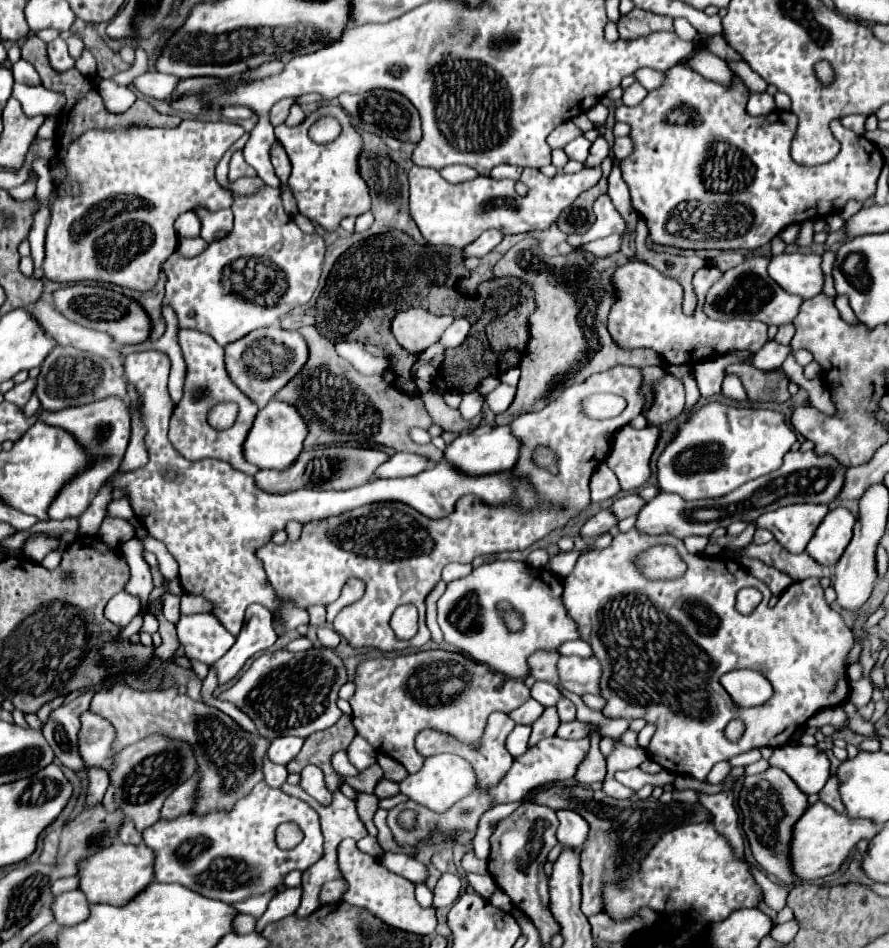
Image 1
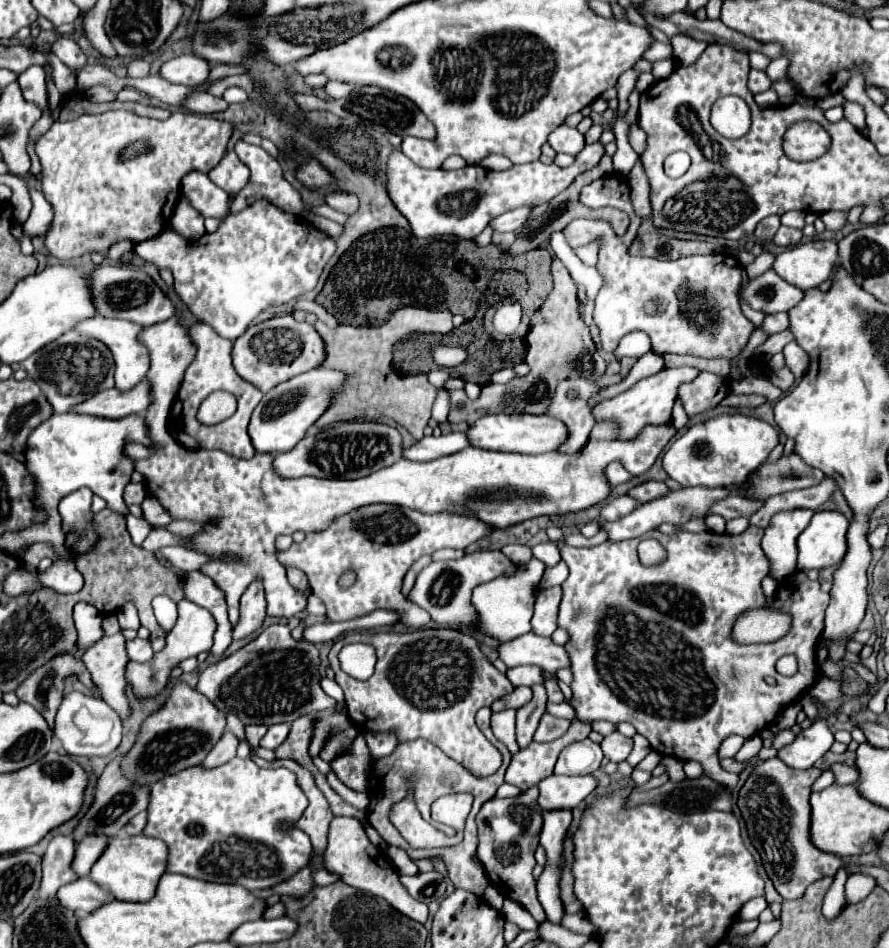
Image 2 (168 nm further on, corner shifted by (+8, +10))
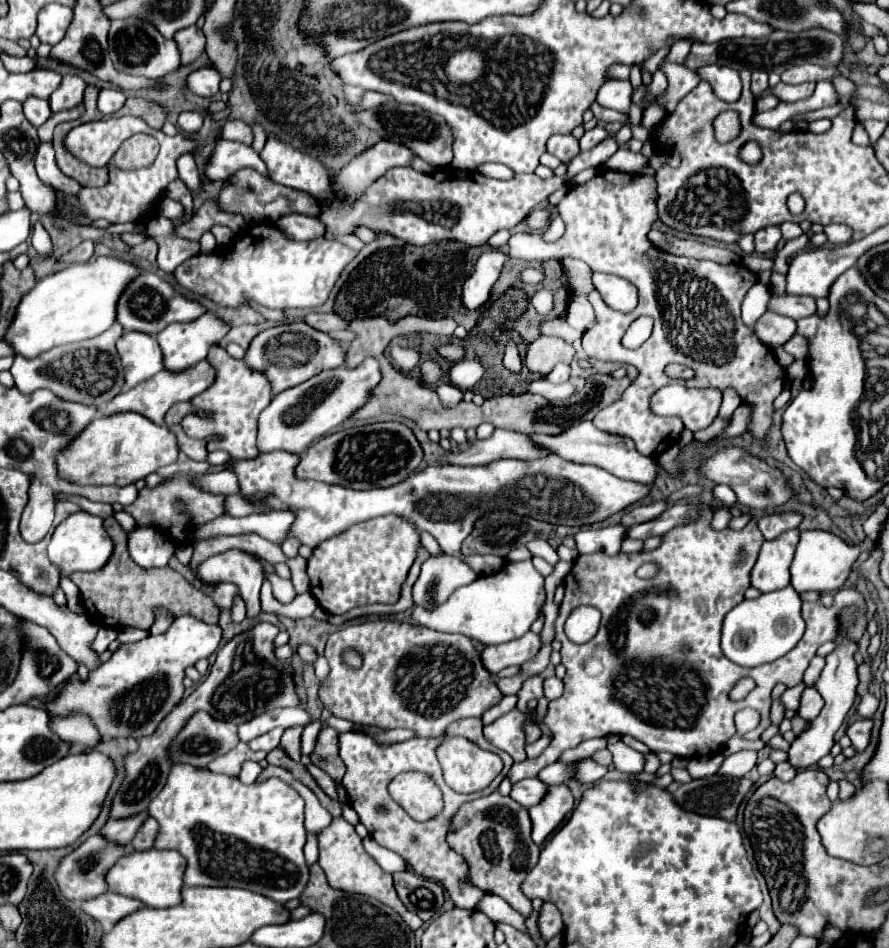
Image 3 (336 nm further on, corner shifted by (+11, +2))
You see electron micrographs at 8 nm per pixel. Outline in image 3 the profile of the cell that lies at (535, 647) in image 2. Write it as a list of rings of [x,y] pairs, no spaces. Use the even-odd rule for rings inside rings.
[[[527,632],[521,638],[515,638],[505,644],[485,646],[481,650],[481,662],[487,668],[489,674],[497,674],[507,666],[521,666],[527,662],[527,658],[533,658],[539,652],[539,636],[533,632]]]

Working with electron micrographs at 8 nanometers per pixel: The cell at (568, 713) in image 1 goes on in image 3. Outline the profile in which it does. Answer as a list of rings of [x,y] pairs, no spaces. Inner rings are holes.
[[[551,676],[545,680],[545,698],[547,700],[555,700],[563,694],[563,680],[559,680],[557,676]]]

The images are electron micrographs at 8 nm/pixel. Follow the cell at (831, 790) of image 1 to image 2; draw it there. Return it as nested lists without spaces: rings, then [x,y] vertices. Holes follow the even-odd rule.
[[[832,764],[830,770],[834,772],[836,784],[840,784],[840,786],[844,786],[844,784],[854,784],[854,782],[856,782],[858,772],[856,772],[854,766],[848,766],[848,764]]]

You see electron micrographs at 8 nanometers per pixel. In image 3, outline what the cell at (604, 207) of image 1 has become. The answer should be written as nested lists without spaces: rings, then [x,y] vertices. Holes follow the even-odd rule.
[[[605,170],[593,180],[573,186],[561,200],[559,214],[567,226],[565,236],[561,236],[557,242],[543,242],[541,234],[515,232],[509,238],[511,258],[549,260],[571,256],[587,262],[593,272],[607,272],[627,278],[639,290],[639,306],[629,314],[611,310],[596,290],[588,296],[591,306],[595,308],[597,326],[583,334],[583,350],[587,352],[587,356],[597,360],[629,362],[639,370],[635,384],[623,392],[619,402],[603,408],[593,418],[593,424],[601,430],[623,434],[635,440],[637,450],[643,456],[659,456],[661,452],[665,452],[671,444],[679,440],[683,422],[675,416],[655,416],[649,410],[649,396],[665,384],[677,382],[667,378],[663,368],[669,362],[681,362],[695,370],[695,378],[683,382],[687,388],[717,388],[721,392],[733,388],[739,398],[747,406],[751,406],[751,420],[747,432],[763,442],[773,424],[773,400],[785,388],[787,376],[785,370],[781,370],[781,366],[777,364],[773,350],[765,346],[741,320],[741,302],[747,290],[757,282],[757,276],[749,268],[743,268],[743,264],[723,266],[711,260],[673,256],[655,248],[647,238],[651,224],[657,220],[655,174],[643,176]],[[639,316],[653,318],[653,334],[635,350],[623,348],[621,338],[625,334],[625,328],[629,328],[631,322]],[[707,324],[721,324],[721,334],[709,332]],[[683,344],[699,344],[699,358],[695,360],[687,358],[687,354],[679,354],[679,346]]]

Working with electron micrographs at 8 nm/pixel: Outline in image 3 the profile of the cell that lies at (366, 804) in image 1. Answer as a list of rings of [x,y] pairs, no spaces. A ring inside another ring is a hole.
[[[323,722],[321,732],[317,736],[317,744],[311,752],[311,762],[315,766],[319,766],[321,770],[325,770],[333,780],[341,780],[345,774],[345,766],[343,760],[339,758],[339,746],[337,746],[337,730],[327,726]]]

